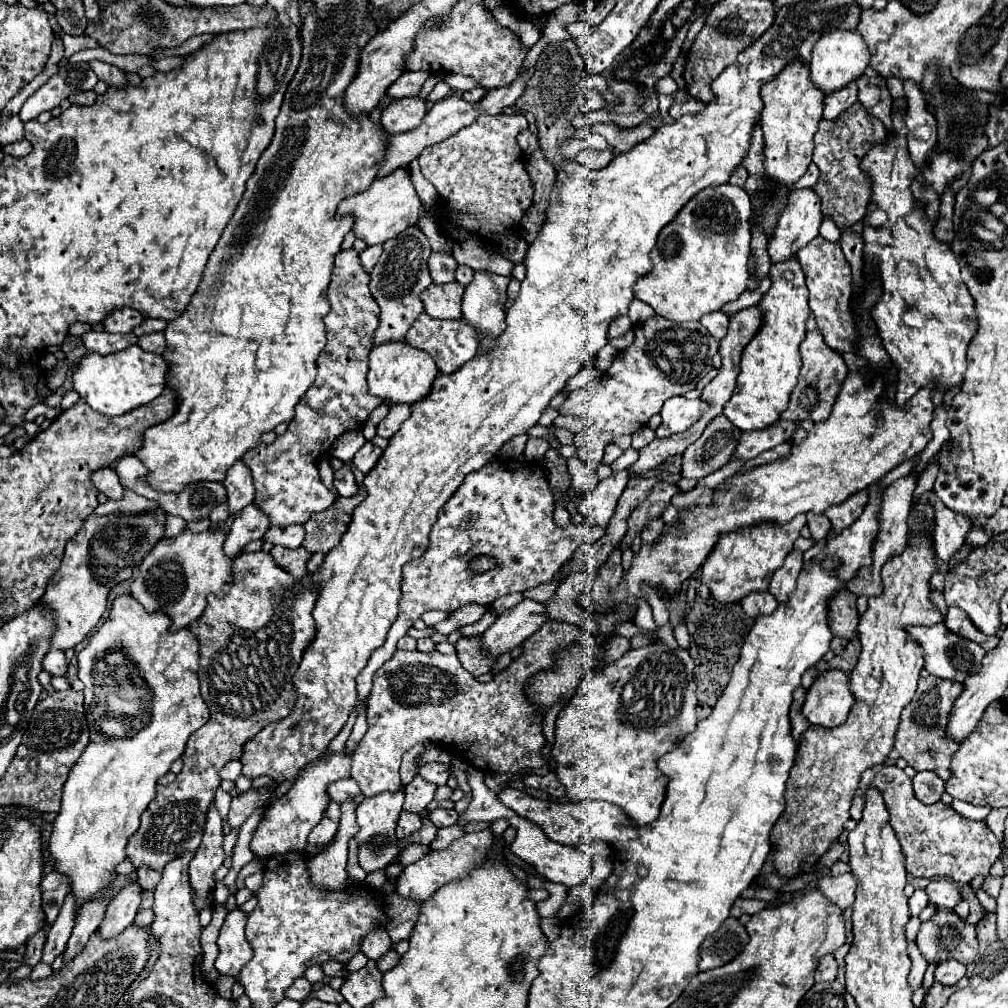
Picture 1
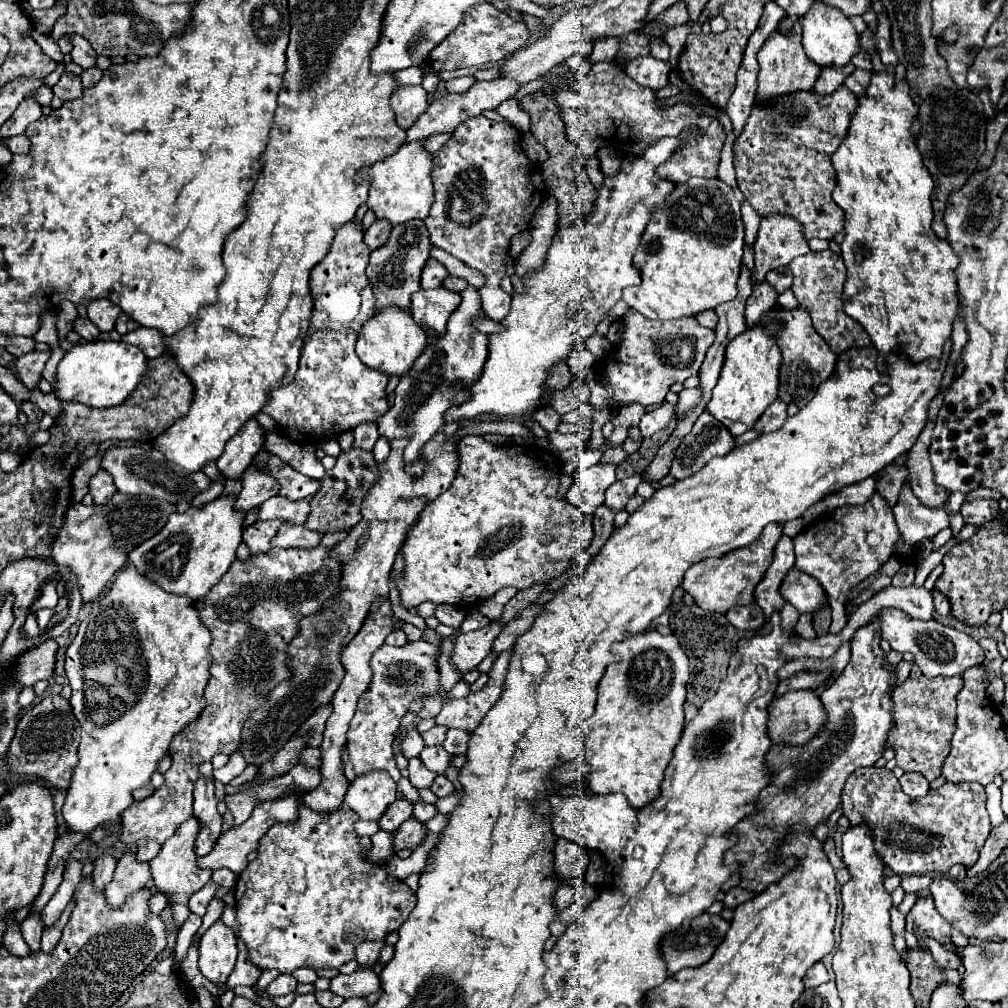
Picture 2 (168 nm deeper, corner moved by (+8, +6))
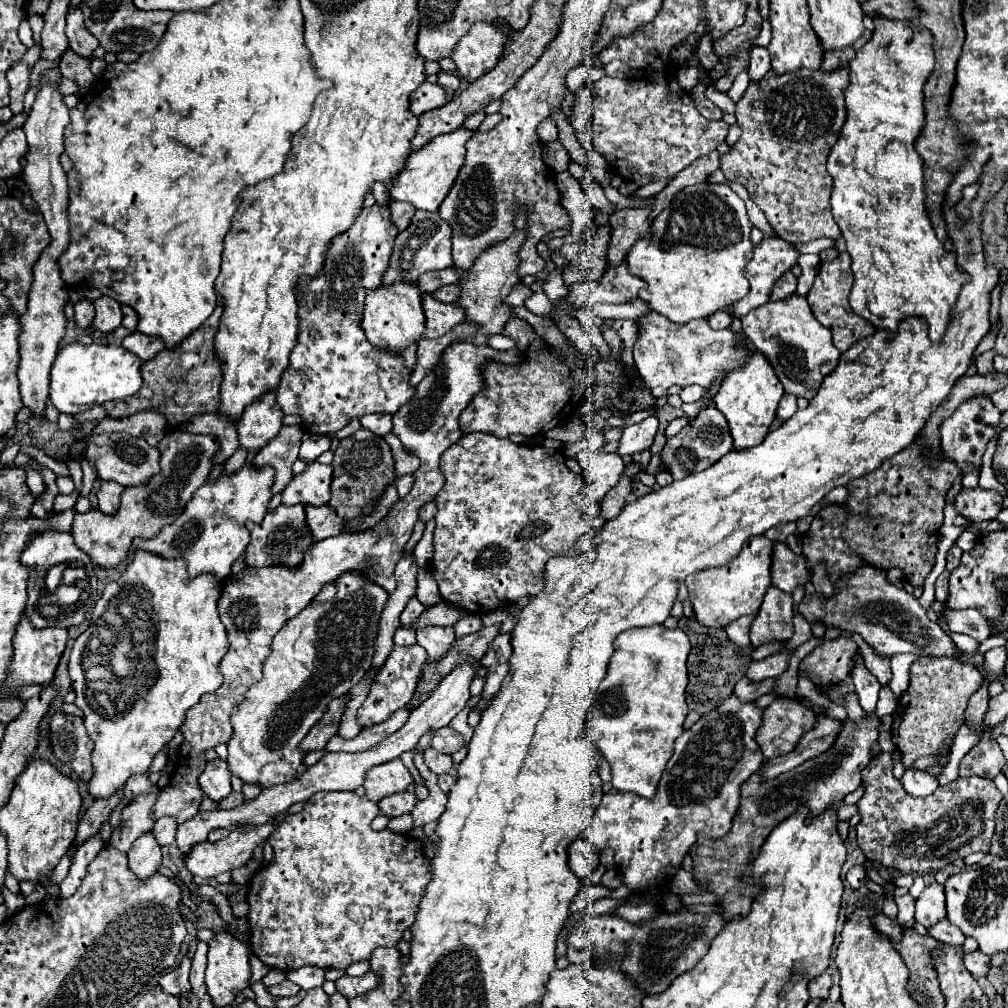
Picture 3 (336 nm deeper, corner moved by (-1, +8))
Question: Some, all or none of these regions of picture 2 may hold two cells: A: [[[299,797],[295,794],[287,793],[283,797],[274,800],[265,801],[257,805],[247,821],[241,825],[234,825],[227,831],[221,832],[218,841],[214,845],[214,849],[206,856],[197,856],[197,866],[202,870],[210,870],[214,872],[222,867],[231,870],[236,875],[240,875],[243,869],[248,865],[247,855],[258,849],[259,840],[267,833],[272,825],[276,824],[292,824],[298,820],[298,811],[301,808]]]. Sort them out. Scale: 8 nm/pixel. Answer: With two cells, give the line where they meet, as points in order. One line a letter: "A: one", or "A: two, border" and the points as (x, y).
A: one

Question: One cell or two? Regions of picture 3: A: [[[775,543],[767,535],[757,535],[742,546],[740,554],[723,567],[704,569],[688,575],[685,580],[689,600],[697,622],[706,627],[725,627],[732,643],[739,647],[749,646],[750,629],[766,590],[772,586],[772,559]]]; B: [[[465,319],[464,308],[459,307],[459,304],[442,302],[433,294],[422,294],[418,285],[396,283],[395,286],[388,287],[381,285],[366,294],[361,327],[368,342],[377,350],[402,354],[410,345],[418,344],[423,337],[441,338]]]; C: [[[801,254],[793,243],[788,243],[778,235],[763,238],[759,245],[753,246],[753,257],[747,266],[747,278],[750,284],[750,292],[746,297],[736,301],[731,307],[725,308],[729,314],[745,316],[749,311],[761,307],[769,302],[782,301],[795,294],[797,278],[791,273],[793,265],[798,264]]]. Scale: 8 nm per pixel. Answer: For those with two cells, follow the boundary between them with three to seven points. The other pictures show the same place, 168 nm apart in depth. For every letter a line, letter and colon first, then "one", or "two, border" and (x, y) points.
A: two, border (754, 616), (742, 615), (724, 626)
B: two, border (422, 294), (420, 302), (425, 316), (423, 336)
C: two, border (789, 271), (787, 270), (773, 284), (768, 295), (769, 301)

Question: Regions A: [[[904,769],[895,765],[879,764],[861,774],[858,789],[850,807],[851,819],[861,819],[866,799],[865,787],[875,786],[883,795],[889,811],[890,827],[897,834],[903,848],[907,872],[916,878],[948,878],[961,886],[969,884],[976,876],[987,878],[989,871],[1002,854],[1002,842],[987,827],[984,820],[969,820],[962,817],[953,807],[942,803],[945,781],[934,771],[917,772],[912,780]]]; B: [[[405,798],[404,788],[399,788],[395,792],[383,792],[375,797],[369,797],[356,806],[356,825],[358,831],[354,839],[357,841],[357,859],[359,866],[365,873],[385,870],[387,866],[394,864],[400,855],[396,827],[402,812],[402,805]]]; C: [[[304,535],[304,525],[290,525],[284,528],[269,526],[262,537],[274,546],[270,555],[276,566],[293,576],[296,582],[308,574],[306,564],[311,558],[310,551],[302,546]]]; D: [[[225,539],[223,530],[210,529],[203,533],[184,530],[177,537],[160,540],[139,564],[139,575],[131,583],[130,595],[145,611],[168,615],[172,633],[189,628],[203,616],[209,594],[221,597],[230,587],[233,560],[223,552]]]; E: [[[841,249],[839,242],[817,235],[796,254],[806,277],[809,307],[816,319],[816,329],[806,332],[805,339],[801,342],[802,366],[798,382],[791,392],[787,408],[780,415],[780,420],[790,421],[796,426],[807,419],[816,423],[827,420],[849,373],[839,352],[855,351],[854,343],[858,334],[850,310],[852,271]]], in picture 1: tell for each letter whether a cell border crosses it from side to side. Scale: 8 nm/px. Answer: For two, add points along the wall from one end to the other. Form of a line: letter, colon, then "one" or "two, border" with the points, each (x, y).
A: two, border (912, 780), (913, 793), (922, 802), (931, 804), (939, 800)
B: one
C: two, border (274, 546), (279, 545), (291, 548), (301, 546)
D: one
E: two, border (816, 327), (822, 335), (824, 342), (838, 352)

